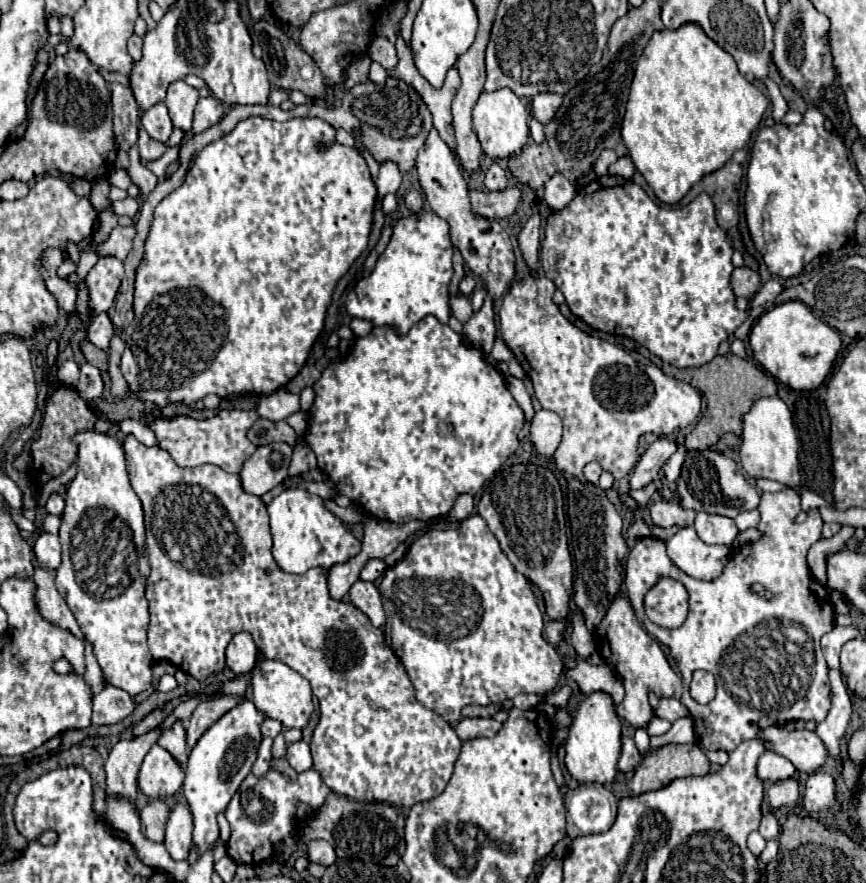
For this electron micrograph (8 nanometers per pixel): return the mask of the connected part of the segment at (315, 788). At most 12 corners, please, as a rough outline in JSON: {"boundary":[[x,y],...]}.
{"boundary":[[314,769],[292,783],[252,773],[224,815],[228,855],[258,865],[296,825],[296,801],[320,809]]}

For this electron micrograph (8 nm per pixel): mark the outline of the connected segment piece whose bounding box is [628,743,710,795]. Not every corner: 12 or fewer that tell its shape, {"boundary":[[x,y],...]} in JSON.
{"boundary":[[668,743],[642,759],[632,795],[662,789],[676,777],[706,775],[698,747]]}

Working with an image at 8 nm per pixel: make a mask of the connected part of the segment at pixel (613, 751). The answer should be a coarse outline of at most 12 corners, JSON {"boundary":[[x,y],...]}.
{"boundary":[[606,693],[584,697],[564,765],[578,783],[612,783],[620,719]]}

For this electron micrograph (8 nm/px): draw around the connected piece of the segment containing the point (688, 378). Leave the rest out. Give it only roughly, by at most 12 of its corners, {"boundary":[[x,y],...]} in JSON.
{"boundary":[[716,355],[692,369],[662,371],[700,389],[706,415],[684,437],[710,449],[760,397],[778,393],[758,365]]}

